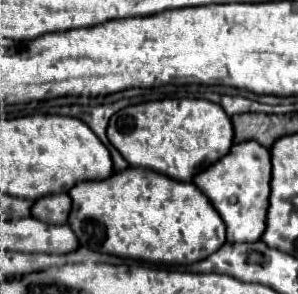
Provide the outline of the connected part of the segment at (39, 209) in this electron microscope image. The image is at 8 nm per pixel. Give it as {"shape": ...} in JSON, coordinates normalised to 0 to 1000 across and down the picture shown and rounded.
{"shape":[[[158,667],[158,680],[124,680],[104,735],[158,762],[225,762],[238,728],[238,673],[225,667]]]}

